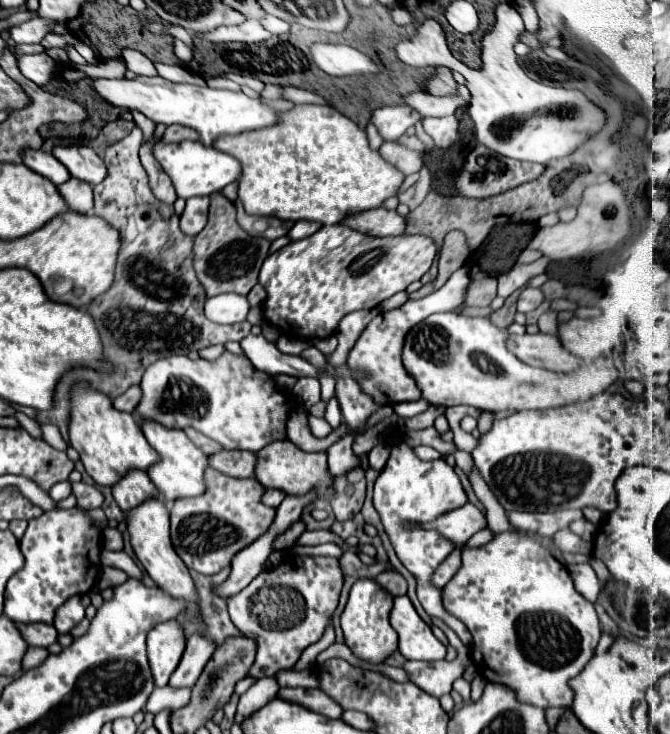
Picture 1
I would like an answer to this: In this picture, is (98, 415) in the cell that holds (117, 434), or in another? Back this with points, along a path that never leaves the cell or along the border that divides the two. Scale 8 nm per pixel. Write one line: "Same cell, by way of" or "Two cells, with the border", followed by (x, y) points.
Same cell, by way of (107, 422)

